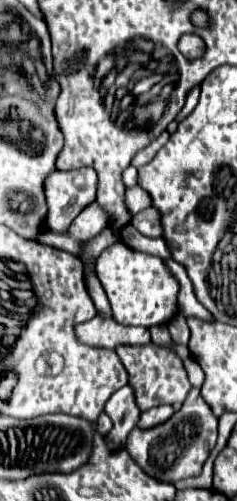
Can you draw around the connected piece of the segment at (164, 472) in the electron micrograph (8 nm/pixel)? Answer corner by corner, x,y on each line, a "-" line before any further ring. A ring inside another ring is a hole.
192,388
182,408
174,412
166,422
148,430
134,428
126,440
126,450
148,476
160,482
174,484
176,480
194,478
202,472
202,466
210,454
210,446
214,448
216,436
218,436
218,418
212,414
200,390

